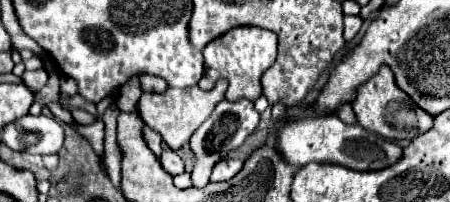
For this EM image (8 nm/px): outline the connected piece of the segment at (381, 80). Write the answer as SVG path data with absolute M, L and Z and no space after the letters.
M381 65L379 71L365 81L363 85L357 87L355 99L353 99L353 111L361 127L379 133L389 139L401 139L401 141L411 141L413 137L425 133L429 125L433 125L433 117L425 113L409 95L405 95L393 77L393 71L389 65Z

